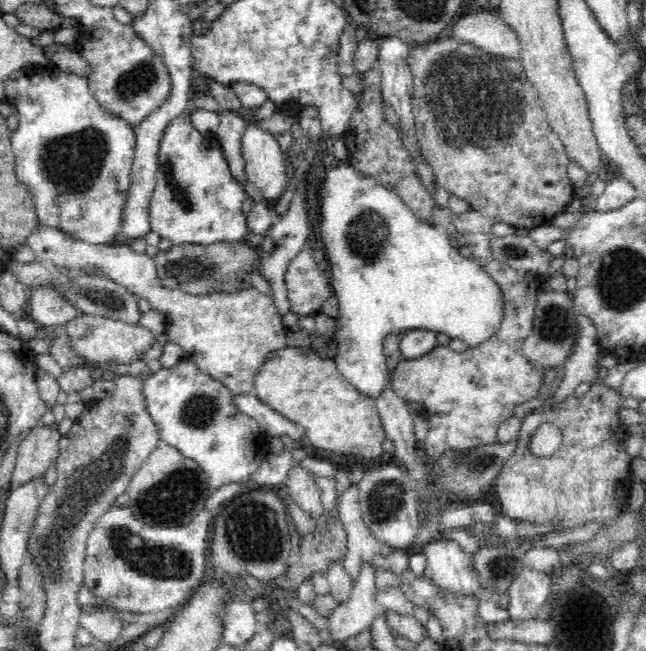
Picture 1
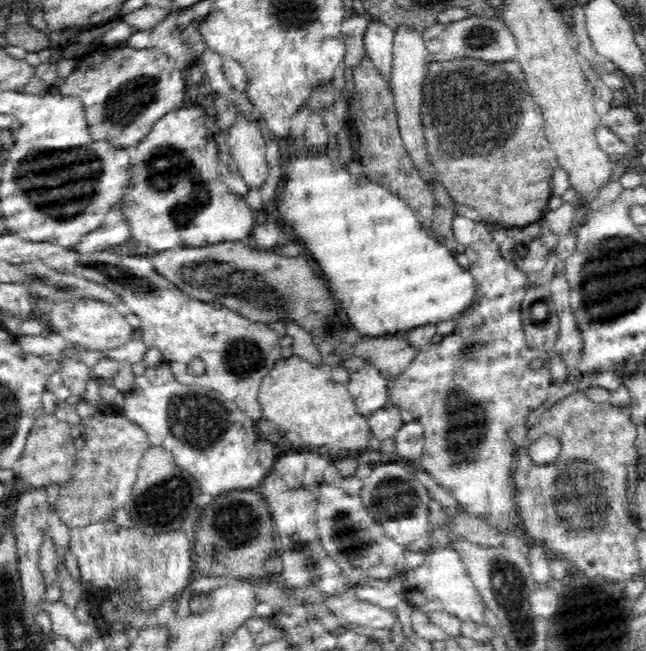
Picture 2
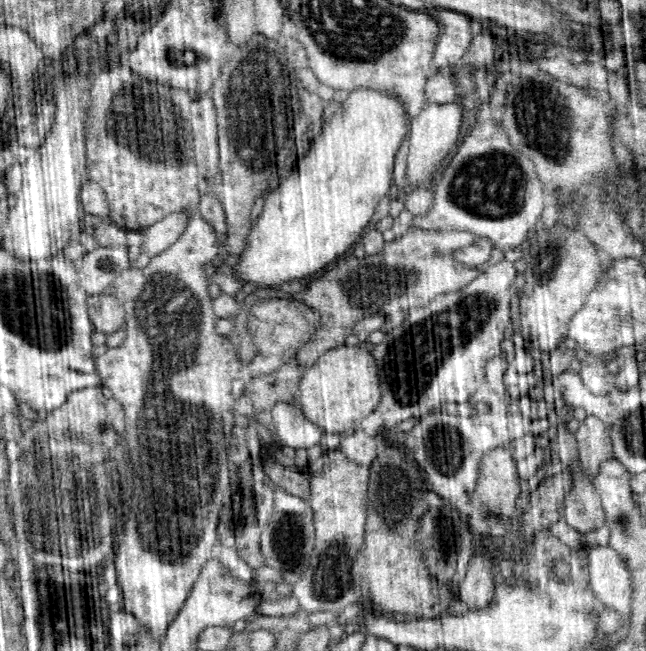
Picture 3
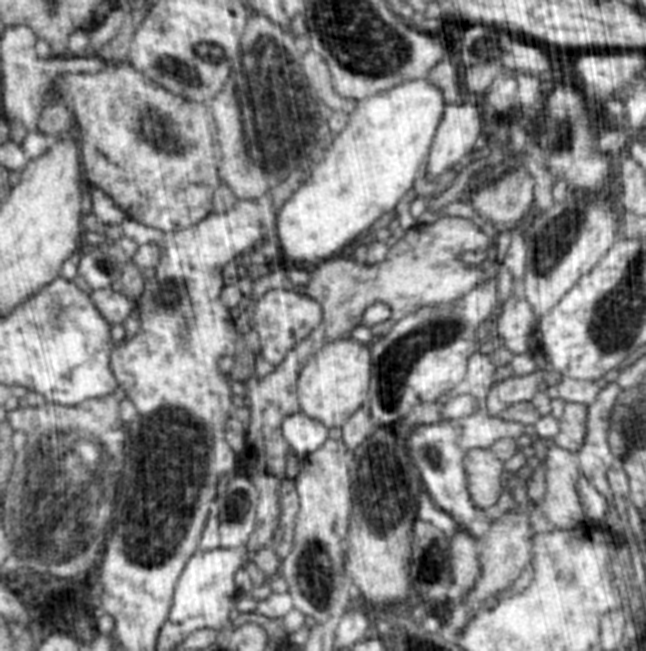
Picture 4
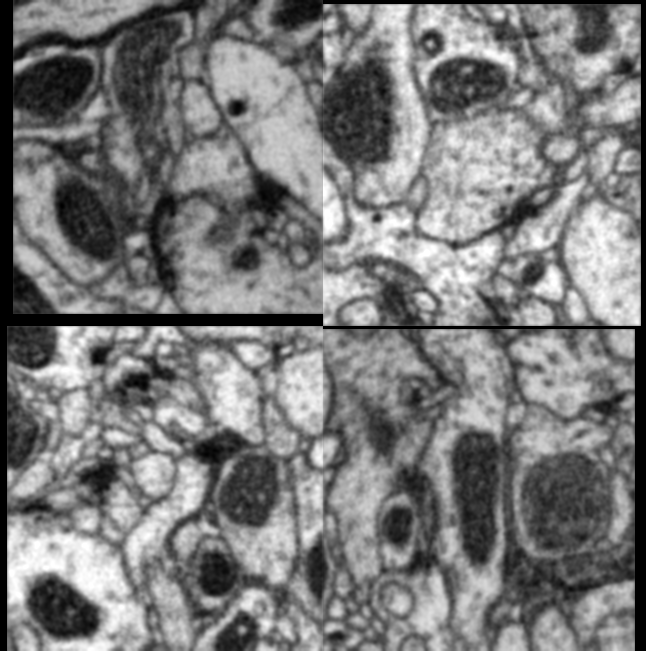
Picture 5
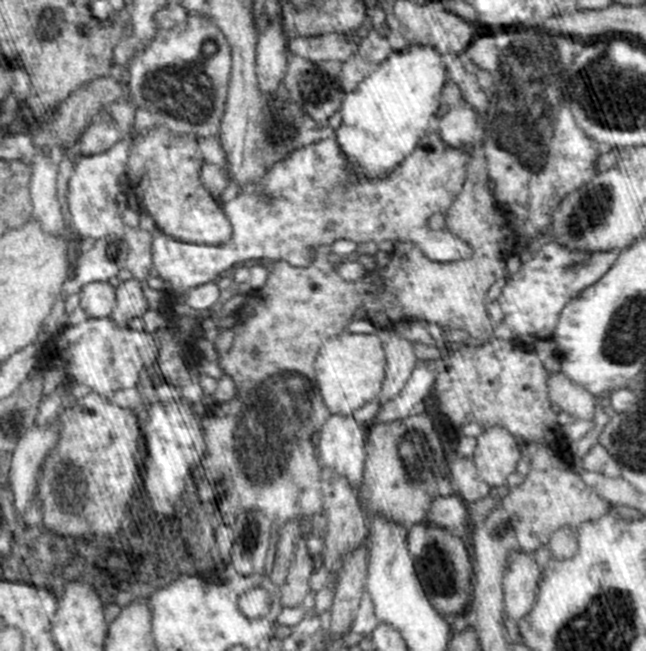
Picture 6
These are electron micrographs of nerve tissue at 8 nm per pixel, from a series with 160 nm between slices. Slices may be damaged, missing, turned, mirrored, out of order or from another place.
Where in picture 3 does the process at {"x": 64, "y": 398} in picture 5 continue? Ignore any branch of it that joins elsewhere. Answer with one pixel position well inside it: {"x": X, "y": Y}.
{"x": 593, "y": 444}

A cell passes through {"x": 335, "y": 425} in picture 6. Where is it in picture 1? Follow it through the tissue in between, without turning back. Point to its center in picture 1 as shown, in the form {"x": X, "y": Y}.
{"x": 392, "y": 273}

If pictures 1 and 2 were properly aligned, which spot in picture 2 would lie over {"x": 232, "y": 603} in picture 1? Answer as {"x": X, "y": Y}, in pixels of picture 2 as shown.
{"x": 227, "y": 609}

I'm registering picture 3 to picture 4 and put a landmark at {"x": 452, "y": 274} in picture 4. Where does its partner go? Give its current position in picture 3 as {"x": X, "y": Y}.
{"x": 454, "y": 277}

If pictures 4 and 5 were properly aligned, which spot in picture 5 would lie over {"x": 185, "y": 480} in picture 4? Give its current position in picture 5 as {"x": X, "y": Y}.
{"x": 451, "y": 486}

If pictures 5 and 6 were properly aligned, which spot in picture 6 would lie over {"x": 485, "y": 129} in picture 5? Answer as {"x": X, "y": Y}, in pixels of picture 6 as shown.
{"x": 153, "y": 126}

